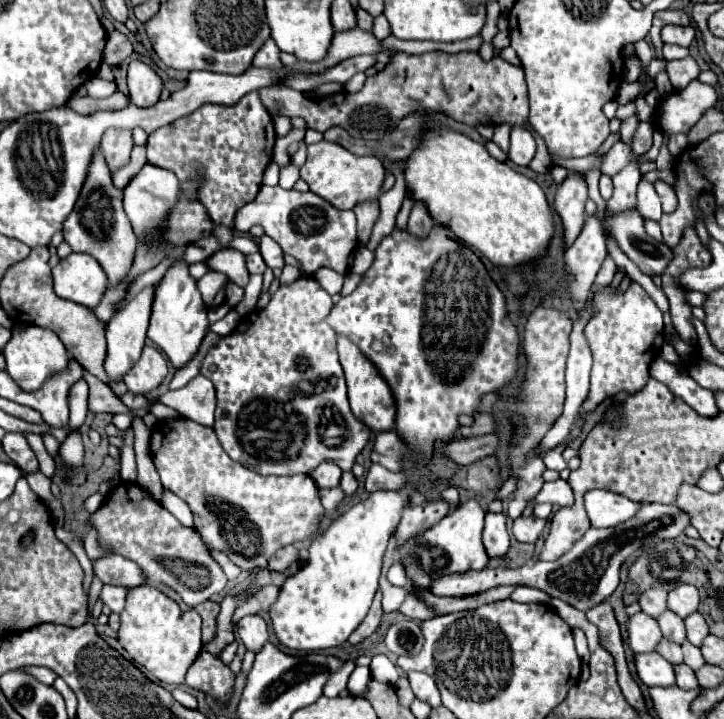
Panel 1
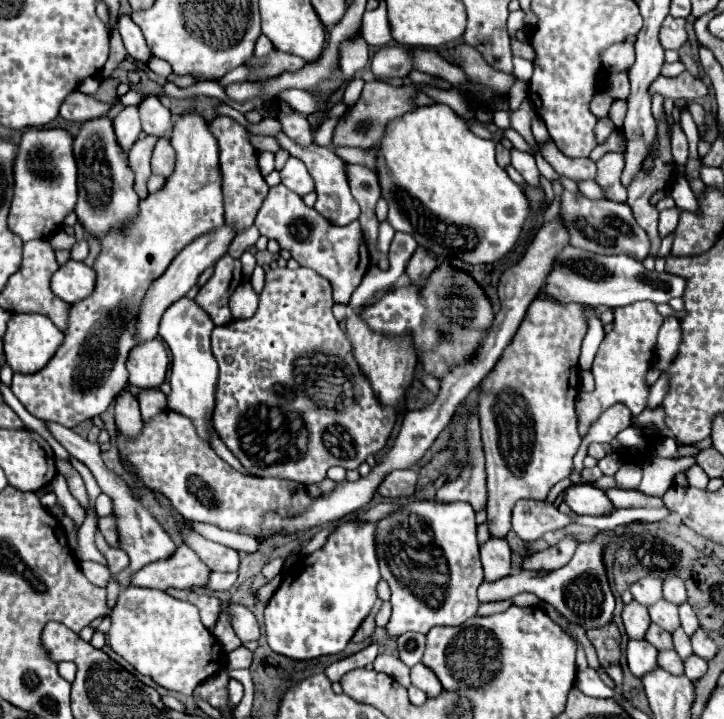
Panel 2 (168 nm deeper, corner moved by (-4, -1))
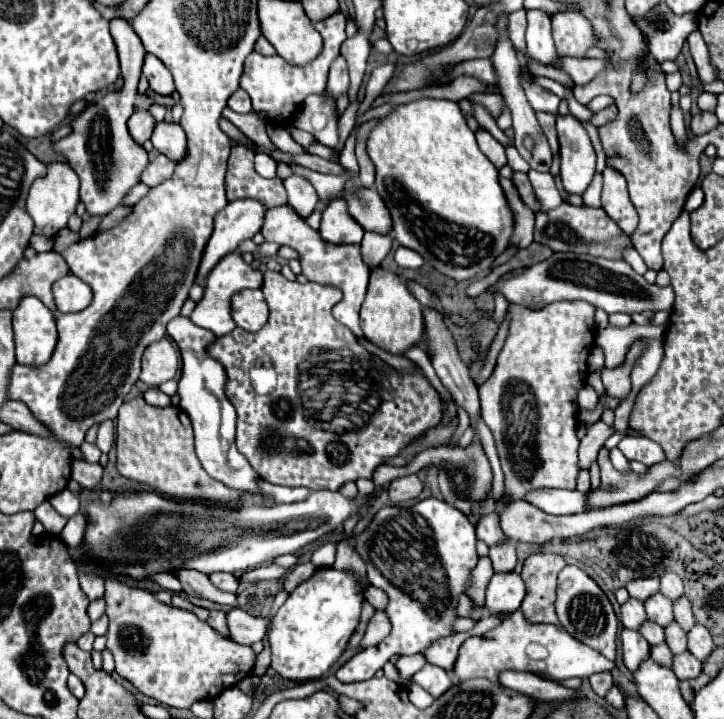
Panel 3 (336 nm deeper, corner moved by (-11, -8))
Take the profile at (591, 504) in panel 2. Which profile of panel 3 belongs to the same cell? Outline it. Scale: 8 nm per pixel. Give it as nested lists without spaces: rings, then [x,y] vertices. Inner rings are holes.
[[[543,489],[533,491],[527,495],[529,503],[537,505],[539,509],[551,513],[551,515],[575,515],[587,511],[587,495],[581,491],[563,491],[563,489]]]

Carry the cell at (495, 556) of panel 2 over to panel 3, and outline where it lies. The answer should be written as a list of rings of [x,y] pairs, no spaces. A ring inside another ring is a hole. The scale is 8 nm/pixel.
[[[495,573],[485,591],[485,605],[495,615],[511,615],[525,597],[525,585],[519,573]]]

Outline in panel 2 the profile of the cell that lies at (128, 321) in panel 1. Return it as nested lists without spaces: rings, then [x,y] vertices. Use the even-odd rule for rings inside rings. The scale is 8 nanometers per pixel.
[[[224,222],[224,226],[214,228],[212,232],[206,232],[204,236],[196,238],[192,244],[188,244],[188,246],[172,260],[172,264],[168,266],[168,270],[164,272],[164,276],[160,276],[160,280],[156,280],[156,282],[152,284],[150,292],[148,292],[148,294],[144,296],[144,300],[142,300],[142,312],[140,312],[140,318],[138,318],[138,324],[136,324],[136,328],[138,328],[138,342],[146,342],[146,340],[152,340],[152,338],[158,336],[158,324],[160,324],[160,318],[162,318],[164,310],[166,310],[170,304],[174,304],[176,300],[180,300],[180,298],[196,284],[198,276],[200,276],[206,268],[214,266],[214,264],[228,252],[228,246],[230,246],[230,242],[234,240],[234,236],[236,236],[236,230],[234,230],[230,224]]]

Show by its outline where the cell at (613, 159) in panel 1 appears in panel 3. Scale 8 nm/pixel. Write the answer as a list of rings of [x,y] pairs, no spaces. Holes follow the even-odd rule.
[[[605,167],[603,171],[603,193],[601,193],[601,205],[607,211],[607,215],[627,233],[633,233],[637,227],[637,211],[631,207],[631,199],[627,195],[627,181],[619,171]]]

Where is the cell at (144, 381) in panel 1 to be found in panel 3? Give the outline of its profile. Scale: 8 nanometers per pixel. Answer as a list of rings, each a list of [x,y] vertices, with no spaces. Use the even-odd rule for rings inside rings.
[[[163,337],[161,341],[151,343],[145,349],[139,381],[143,381],[147,387],[159,387],[169,379],[175,379],[177,369],[179,369],[179,359],[175,345],[171,343],[169,337]]]

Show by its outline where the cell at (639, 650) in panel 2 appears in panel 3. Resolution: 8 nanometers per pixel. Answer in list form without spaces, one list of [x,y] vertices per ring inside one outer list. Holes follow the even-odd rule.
[[[623,629],[621,633],[621,649],[623,649],[623,661],[627,665],[627,669],[631,673],[635,673],[639,669],[639,663],[643,663],[643,659],[649,659],[651,655],[651,645],[643,639],[643,635],[639,635],[639,631],[629,631]]]

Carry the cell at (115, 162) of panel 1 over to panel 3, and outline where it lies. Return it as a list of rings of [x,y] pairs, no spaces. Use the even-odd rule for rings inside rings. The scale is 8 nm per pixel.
[[[135,111],[129,117],[127,125],[129,125],[129,133],[135,139],[135,143],[143,145],[151,137],[151,131],[155,127],[155,119],[147,111]]]

